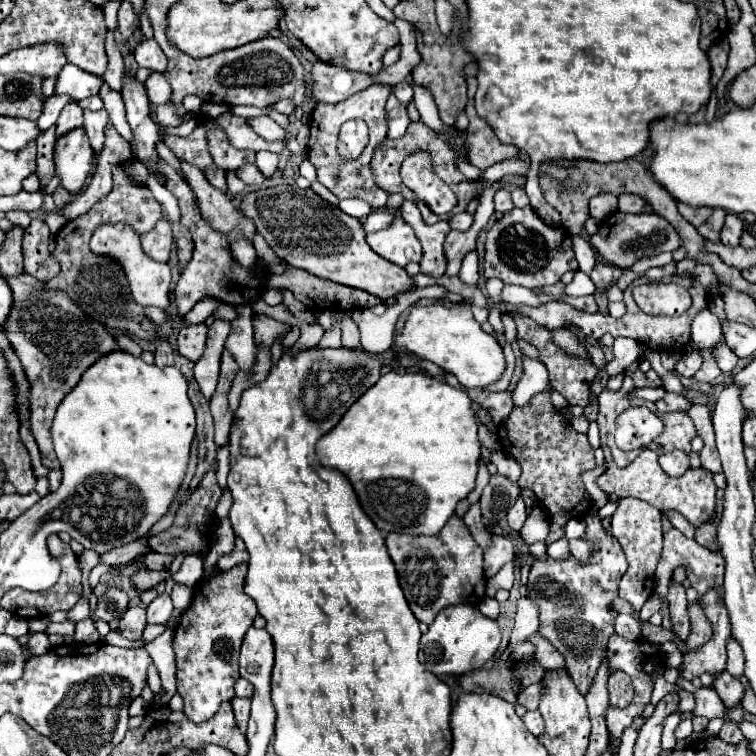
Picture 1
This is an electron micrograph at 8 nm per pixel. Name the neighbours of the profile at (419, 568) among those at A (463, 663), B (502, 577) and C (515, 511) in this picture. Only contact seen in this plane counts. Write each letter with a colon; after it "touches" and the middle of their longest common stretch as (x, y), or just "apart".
A: touches (450, 606)
B: touches (485, 586)
C: apart

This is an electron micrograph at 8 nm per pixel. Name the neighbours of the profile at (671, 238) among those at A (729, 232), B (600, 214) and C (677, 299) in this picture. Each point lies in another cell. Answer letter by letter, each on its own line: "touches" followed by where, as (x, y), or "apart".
A: apart
B: touches (608, 216)
C: apart

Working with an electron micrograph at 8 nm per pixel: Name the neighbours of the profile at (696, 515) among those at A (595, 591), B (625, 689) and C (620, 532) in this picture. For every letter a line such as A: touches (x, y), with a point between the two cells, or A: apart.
A: apart
B: apart
C: touches (644, 501)

